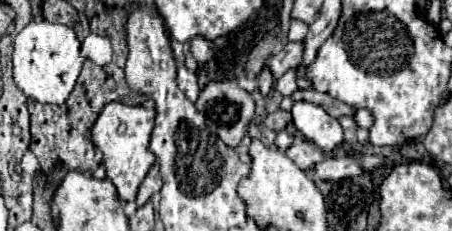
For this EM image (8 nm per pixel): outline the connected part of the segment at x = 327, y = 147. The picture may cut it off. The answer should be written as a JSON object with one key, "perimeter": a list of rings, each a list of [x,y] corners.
{"perimeter":[[[300,101],[294,103],[290,113],[294,119],[294,127],[322,153],[332,155],[334,149],[342,143],[342,127],[338,119],[332,119],[324,109]]]}

